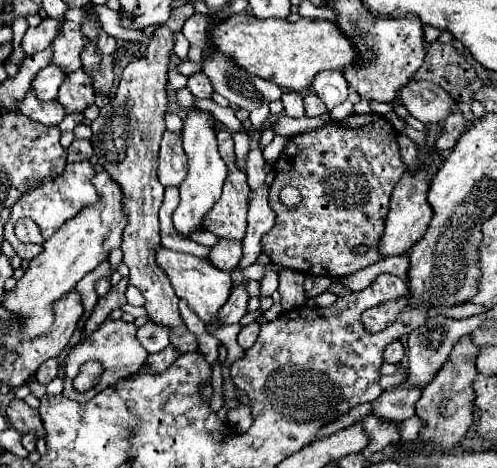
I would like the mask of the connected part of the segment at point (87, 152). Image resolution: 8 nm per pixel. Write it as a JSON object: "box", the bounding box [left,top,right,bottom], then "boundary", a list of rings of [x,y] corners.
{"box":[67,138,93,162],"boundary":[[[75,138],[73,144],[67,150],[67,162],[79,162],[79,160],[91,160],[93,148],[89,140],[79,140]]]}

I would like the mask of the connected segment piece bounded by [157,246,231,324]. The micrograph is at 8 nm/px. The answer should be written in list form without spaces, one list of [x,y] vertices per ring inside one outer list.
[[[157,248],[157,264],[165,270],[165,274],[171,280],[171,286],[179,298],[185,298],[189,308],[205,322],[205,324],[217,324],[219,308],[227,302],[227,296],[231,294],[231,276],[219,268],[215,268],[211,262],[183,254],[183,252],[173,252],[165,248]]]

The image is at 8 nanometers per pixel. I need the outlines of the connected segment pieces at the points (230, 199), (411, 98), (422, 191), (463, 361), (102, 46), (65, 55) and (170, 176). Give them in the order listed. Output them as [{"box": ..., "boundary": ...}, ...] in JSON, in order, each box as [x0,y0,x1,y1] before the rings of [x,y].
[{"box":[203,130,249,240],"boundary":[[[221,130],[217,134],[219,140],[219,154],[227,164],[227,180],[223,186],[223,194],[221,198],[215,202],[215,206],[211,208],[211,212],[207,212],[207,216],[203,218],[203,230],[213,232],[217,238],[231,238],[231,240],[243,240],[245,230],[247,230],[247,194],[249,194],[249,186],[247,186],[247,176],[243,170],[239,170],[237,166],[237,156],[233,150],[233,138],[229,130]]]},{"box":[399,80,455,124],"boundary":[[[411,80],[399,92],[399,98],[411,116],[427,124],[441,124],[451,114],[451,108],[455,108],[451,94],[431,82]]]},{"box":[379,168,433,256],"boundary":[[[417,168],[413,172],[407,170],[403,178],[397,182],[391,194],[391,206],[389,206],[389,214],[385,220],[385,234],[379,242],[379,252],[383,252],[383,256],[405,254],[423,236],[433,216],[433,208],[427,202],[427,194],[429,194],[429,176],[425,168]]]},{"box":[417,334,477,452],"boundary":[[[465,334],[461,340],[455,342],[445,366],[435,376],[435,380],[423,388],[423,394],[417,402],[417,416],[425,420],[425,428],[419,434],[419,440],[423,444],[433,444],[437,446],[437,450],[451,452],[453,446],[457,446],[463,440],[467,428],[473,422],[471,382],[477,372],[475,360],[477,360],[477,354],[475,354],[475,346],[471,344],[471,334]]]},{"box":[97,28,117,54],"boundary":[[[101,28],[101,32],[97,34],[97,52],[99,54],[111,54],[115,50],[117,50],[115,40],[107,32],[103,32],[103,28]]]},{"box":[53,22,89,72],"boundary":[[[65,22],[53,40],[53,62],[65,72],[73,72],[81,66],[81,52],[89,44],[83,30],[75,22]]]},{"box":[159,130,187,186],"boundary":[[[165,130],[161,148],[159,148],[159,182],[163,186],[179,186],[181,180],[187,176],[187,156],[181,148],[181,138],[175,132]]]}]

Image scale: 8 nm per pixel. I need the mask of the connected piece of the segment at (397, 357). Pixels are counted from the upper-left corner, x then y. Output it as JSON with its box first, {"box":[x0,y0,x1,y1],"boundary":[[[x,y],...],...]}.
{"box":[383,340,405,364],"boundary":[[[393,340],[393,342],[385,348],[385,352],[383,352],[383,360],[385,360],[385,362],[391,362],[391,364],[399,364],[399,362],[403,360],[403,354],[405,354],[403,344],[401,344],[399,340]]]}

